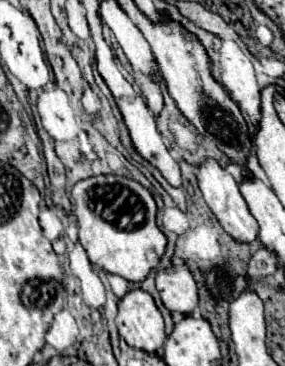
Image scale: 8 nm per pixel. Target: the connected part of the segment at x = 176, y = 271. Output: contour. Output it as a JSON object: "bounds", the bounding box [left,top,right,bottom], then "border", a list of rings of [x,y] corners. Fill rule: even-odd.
{"bounds":[156,264,198,316],"border":[[[184,264],[172,266],[170,270],[160,270],[156,276],[156,288],[162,304],[172,314],[192,316],[198,306],[198,288]]]}

